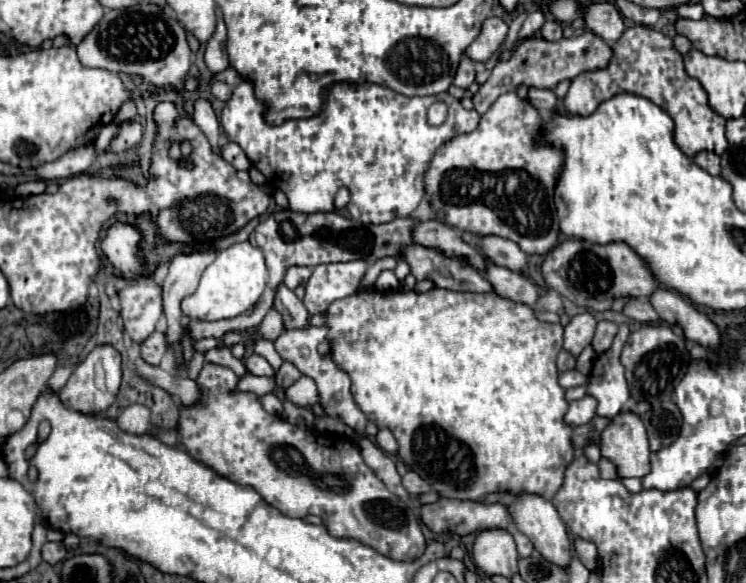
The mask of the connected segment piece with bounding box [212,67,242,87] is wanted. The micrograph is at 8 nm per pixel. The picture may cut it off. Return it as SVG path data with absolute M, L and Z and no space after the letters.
M228 67L228 69L218 73L218 75L212 75L212 82L215 81L222 81L231 87L235 87L242 81L242 77L232 67Z

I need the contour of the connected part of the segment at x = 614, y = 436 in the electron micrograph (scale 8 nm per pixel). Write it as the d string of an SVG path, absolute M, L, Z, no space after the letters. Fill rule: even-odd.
M626 411L612 419L600 437L602 457L612 461L620 477L646 477L650 469L650 445L644 423Z

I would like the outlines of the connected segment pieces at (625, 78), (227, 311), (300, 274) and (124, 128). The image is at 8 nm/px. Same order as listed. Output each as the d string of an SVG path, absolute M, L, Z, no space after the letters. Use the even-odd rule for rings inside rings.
M636 25L626 29L620 41L612 43L612 59L604 69L584 71L572 79L566 97L562 99L562 107L570 115L592 115L596 107L614 95L634 93L650 99L658 107L662 107L674 121L674 141L688 155L694 157L700 151L714 151L722 155L728 147L724 125L726 119L718 115L708 105L708 95L702 85L688 77L682 65L682 55L674 49L674 41L660 31L654 31L644 25Z
M248 241L236 243L226 251L218 253L214 263L202 273L196 293L182 301L182 311L184 315L192 319L196 317L200 321L232 319L252 309L252 305L256 305L266 287L266 279L268 279L268 267L264 261L264 253L258 247L250 245Z
M290 267L284 277L284 285L294 291L298 285L306 285L310 275L312 275L310 267Z
M124 123L120 125L118 137L112 141L112 151L122 151L126 147L132 147L134 143L142 141L142 125L140 123Z

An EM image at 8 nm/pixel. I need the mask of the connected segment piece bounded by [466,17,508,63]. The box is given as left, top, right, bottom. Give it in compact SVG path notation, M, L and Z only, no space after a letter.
M490 17L484 21L482 25L482 33L476 37L476 41L466 49L466 55L472 59L472 61L480 61L480 63L486 63L498 49L500 45L504 43L508 35L508 25L498 19L498 17Z

